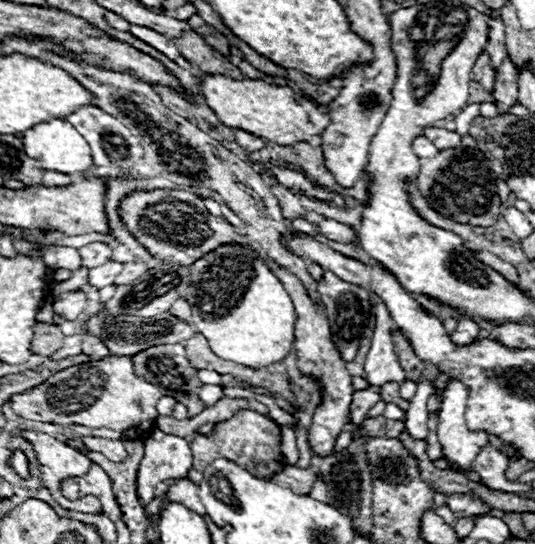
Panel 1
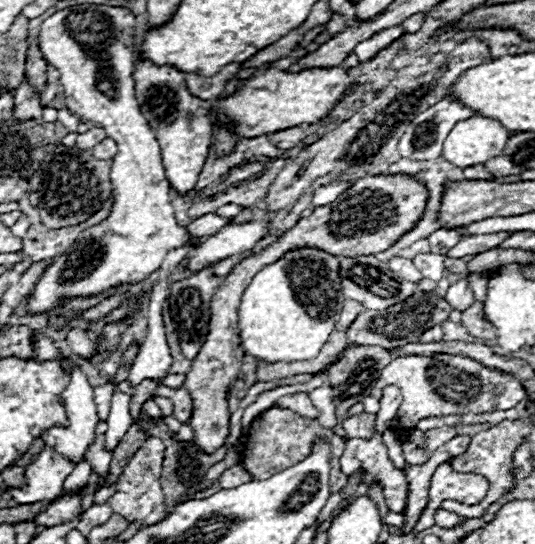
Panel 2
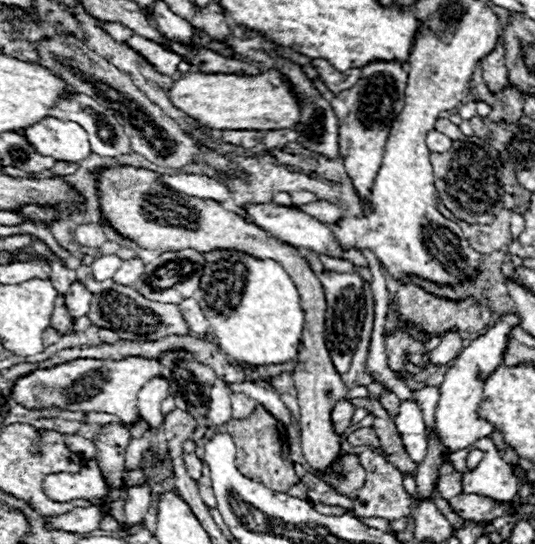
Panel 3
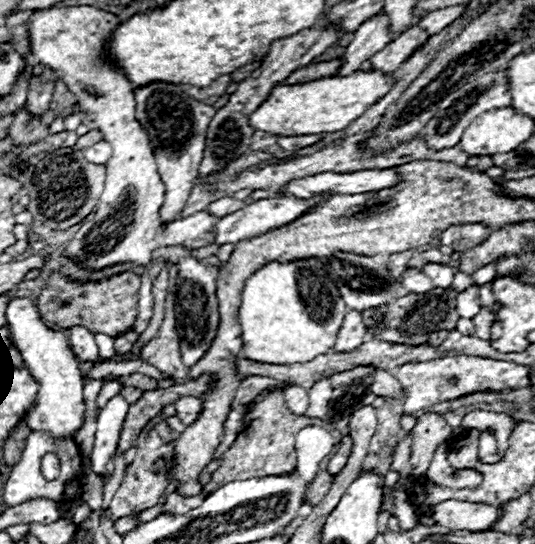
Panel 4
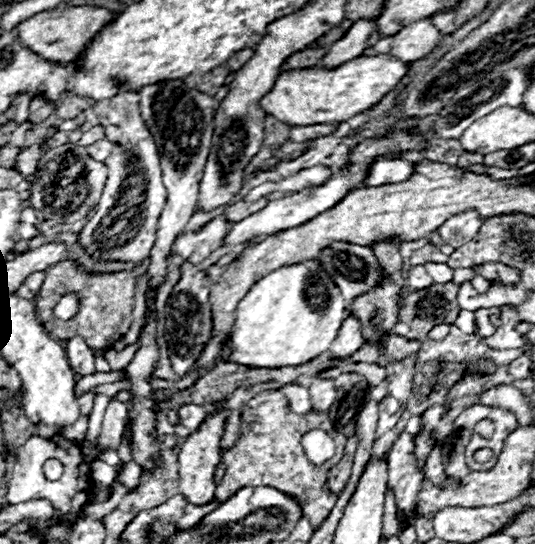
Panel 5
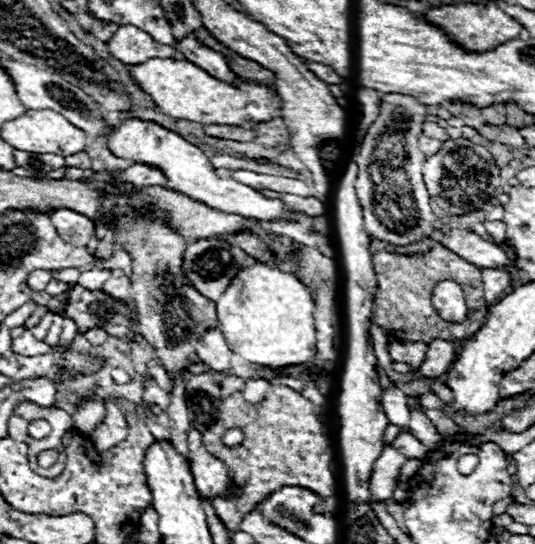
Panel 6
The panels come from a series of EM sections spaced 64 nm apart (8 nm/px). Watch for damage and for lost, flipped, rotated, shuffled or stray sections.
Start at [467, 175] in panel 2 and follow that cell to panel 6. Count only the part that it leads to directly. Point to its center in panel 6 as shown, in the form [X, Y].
[82, 160]

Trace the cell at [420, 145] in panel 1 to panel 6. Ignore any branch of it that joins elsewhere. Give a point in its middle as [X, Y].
[429, 146]

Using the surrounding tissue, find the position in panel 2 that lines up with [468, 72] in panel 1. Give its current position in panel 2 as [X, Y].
[64, 76]

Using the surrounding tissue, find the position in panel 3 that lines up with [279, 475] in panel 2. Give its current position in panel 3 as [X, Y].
[256, 485]

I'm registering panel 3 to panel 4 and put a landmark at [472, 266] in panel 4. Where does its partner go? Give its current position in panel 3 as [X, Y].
[73, 265]

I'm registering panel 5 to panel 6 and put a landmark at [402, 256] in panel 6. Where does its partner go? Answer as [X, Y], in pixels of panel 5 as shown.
[114, 265]

